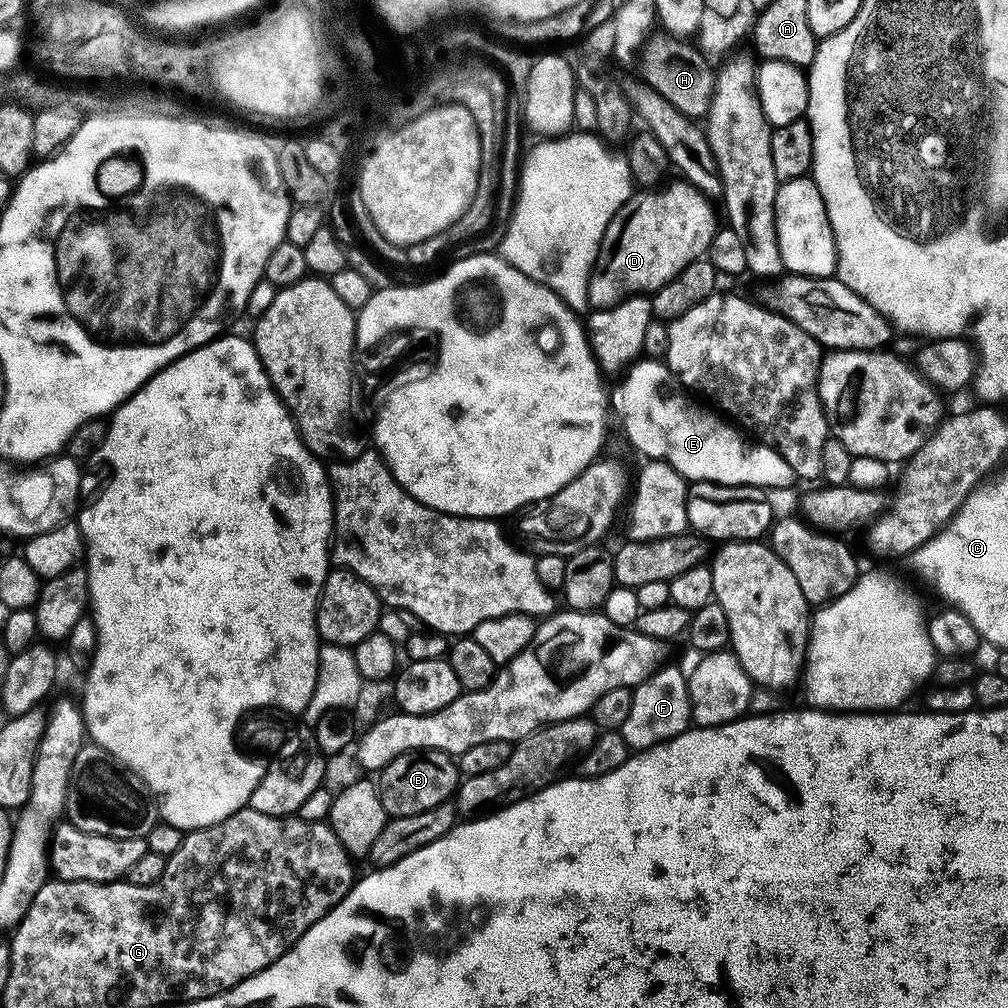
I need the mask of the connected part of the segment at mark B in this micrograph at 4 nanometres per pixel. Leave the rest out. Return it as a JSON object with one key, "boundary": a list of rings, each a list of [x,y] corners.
{"boundary":[[[439,750],[404,752],[398,758],[394,758],[394,762],[390,762],[384,768],[381,768],[378,773],[380,801],[389,817],[422,814],[422,810],[430,810],[439,804],[449,803],[453,799],[456,789],[459,788],[461,779],[462,773],[457,761],[449,756],[447,752],[440,752]]]}

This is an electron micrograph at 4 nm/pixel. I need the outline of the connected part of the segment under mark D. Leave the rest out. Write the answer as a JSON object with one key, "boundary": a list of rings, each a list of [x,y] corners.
{"boundary":[[[676,178],[673,184],[667,184],[655,190],[637,191],[622,205],[618,214],[614,214],[610,226],[606,226],[588,287],[588,302],[593,309],[612,308],[637,294],[655,294],[671,283],[686,266],[690,266],[690,262],[701,259],[707,253],[718,227],[716,212],[708,201],[711,199],[683,178]]]}

